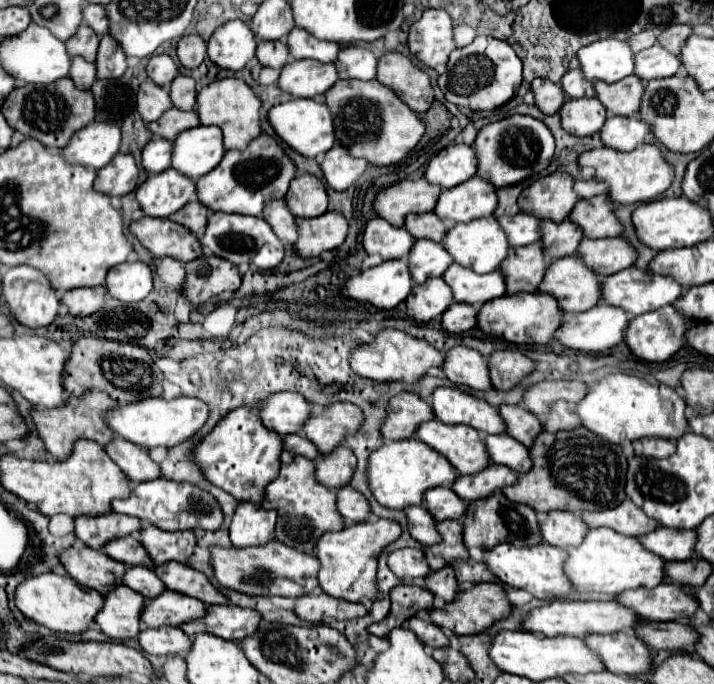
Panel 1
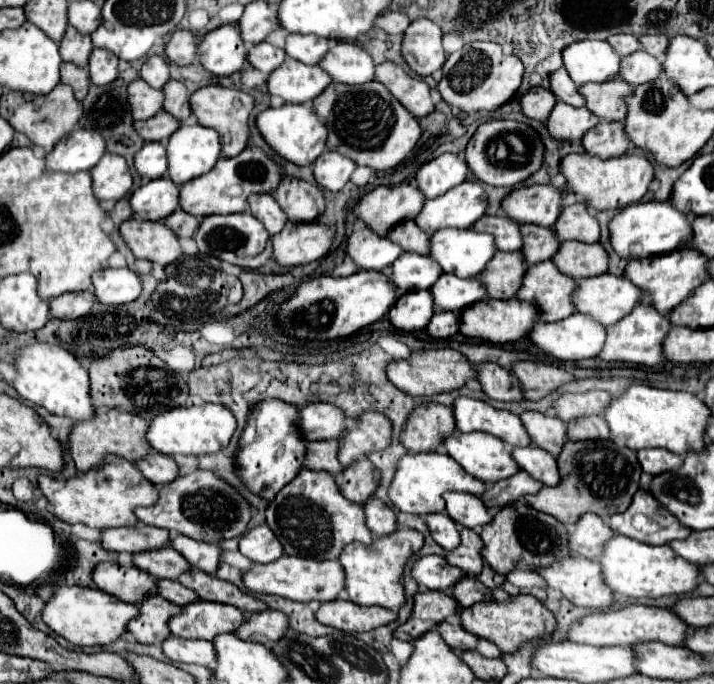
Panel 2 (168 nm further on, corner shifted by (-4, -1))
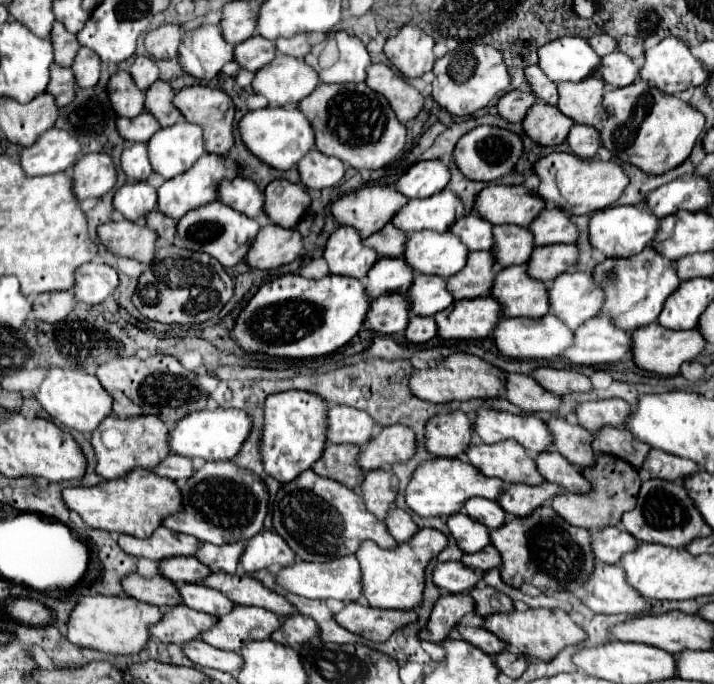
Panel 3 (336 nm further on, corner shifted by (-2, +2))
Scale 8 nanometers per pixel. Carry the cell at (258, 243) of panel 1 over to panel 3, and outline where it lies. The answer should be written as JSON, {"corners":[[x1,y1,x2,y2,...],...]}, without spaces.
{"corners":[[219,200,187,212,177,222,177,234,181,236,181,242,185,248,195,250,195,252,207,252,213,258,217,258,225,268,233,268,245,260,251,248,251,242,255,242,257,232,259,232,259,224,253,218,247,218,245,214,231,210,231,206]]}

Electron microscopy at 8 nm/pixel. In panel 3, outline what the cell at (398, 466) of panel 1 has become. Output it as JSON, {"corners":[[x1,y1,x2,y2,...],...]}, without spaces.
{"corners":[[437,456,431,460,423,460,415,468,405,488,405,502,419,516,441,516,443,518,443,516,451,516,459,512,467,498,481,496,481,498,497,500,501,492,503,492,503,482,499,478,483,476,475,466,471,466,463,458,439,458]]}

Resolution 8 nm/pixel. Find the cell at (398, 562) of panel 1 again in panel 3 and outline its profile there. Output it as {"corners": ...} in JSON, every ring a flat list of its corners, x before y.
{"corners":[[443,562,433,568,433,582,443,594,459,594,477,586,483,574,483,570,467,568,461,562]]}

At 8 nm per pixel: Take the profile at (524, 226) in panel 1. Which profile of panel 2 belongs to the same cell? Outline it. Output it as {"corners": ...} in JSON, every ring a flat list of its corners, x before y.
{"corners":[[483,215,481,219,477,219,477,223,473,223,473,231,493,235,497,251,519,251,521,249,519,223,511,221,509,217]]}

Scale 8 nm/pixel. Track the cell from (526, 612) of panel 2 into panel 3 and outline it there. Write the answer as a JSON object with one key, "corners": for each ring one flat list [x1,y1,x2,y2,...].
{"corners":[[529,608,525,612,511,610,511,614,493,614,491,618,483,618,483,628,499,636,505,644,517,648,525,656,533,656,539,660,551,660,559,650,565,646,575,646,585,640,585,632,569,618,563,610,543,610,543,608]]}

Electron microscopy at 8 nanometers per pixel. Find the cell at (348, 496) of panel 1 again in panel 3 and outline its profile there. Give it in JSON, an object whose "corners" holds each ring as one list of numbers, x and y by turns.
{"corners":[[395,506,387,512,383,522,397,542,405,542,411,538,411,534,417,532,417,524,411,520,411,516,405,510,399,510]]}

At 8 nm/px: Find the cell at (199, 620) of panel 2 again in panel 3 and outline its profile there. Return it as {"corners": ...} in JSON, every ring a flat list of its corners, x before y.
{"corners":[[233,606,229,614,217,618,215,626,201,634,201,640,237,652,247,640,267,640,273,630,281,626,281,618,273,612,255,606]]}

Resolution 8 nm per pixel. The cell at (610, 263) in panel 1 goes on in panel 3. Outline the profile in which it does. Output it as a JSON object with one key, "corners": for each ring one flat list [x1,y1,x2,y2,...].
{"corners":[[549,244,537,246,527,264,531,278,551,282,559,274,577,266,577,262,579,262,579,248,575,244]]}

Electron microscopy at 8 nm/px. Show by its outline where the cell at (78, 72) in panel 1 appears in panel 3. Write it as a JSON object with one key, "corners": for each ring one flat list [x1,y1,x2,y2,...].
{"corners":[[51,64,51,80,47,92,51,92,59,106,67,106,75,100,75,74,71,68,63,68,59,64]]}

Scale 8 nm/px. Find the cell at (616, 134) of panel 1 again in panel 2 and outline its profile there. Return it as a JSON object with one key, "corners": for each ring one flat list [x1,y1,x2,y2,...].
{"corners":[[599,121,593,129,589,129,589,133,585,133,583,147,587,155,611,159,623,155,629,149,629,139,625,139,623,123]]}

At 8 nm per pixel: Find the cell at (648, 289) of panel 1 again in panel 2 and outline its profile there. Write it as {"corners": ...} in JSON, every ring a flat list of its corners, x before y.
{"corners":[[611,273,577,281,577,289,571,295,575,311,593,317,601,325,617,323,639,301,641,289]]}

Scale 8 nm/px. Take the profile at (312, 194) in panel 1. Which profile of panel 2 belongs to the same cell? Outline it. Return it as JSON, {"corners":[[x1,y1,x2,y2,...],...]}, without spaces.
{"corners":[[295,177,281,179,279,187,271,191,271,197,279,203,291,223,315,221,325,209,323,191,317,185]]}

